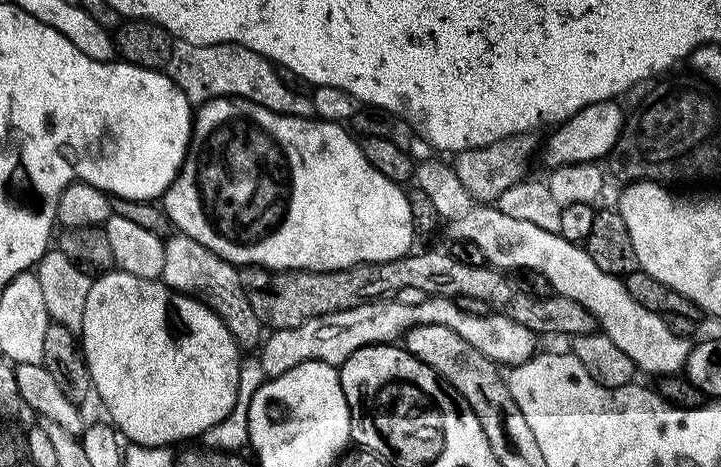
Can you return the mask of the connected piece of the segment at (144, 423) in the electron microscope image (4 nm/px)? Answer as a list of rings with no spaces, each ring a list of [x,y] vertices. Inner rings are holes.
[[[108,270],[97,275],[90,286],[90,294],[86,294],[86,314],[82,314],[79,335],[82,337],[84,357],[88,363],[95,395],[100,395],[100,400],[104,403],[105,410],[108,411],[107,419],[111,421],[116,432],[125,441],[152,448],[176,446],[179,440],[188,440],[191,436],[203,437],[204,432],[210,430],[216,423],[222,422],[234,409],[242,361],[242,352],[235,338],[230,334],[230,330],[226,330],[218,314],[214,314],[203,302],[192,296],[185,296],[182,292],[173,292],[160,280],[134,278],[134,274],[126,274],[119,270]]]

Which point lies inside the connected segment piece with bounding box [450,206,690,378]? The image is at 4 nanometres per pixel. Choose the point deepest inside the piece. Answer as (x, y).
(506, 242)

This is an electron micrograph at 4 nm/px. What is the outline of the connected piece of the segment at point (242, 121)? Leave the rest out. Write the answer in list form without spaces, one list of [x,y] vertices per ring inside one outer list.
[[[241,96],[215,97],[195,109],[192,118],[192,140],[188,143],[188,153],[184,155],[184,165],[180,167],[180,172],[174,178],[174,182],[164,191],[162,207],[165,217],[171,220],[183,235],[194,238],[194,242],[202,242],[206,250],[218,254],[218,258],[226,262],[254,268],[333,272],[355,264],[390,262],[413,251],[412,240],[414,241],[416,236],[411,226],[410,204],[407,201],[405,189],[397,181],[388,180],[386,174],[374,170],[374,166],[366,162],[366,154],[360,148],[360,140],[343,123],[276,113],[272,109],[267,109],[266,106],[255,104]]]

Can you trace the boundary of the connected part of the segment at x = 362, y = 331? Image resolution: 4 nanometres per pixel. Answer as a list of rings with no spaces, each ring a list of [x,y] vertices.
[[[429,296],[418,302],[418,306],[406,306],[395,298],[375,300],[373,304],[354,306],[354,310],[338,310],[334,314],[310,318],[310,322],[302,322],[302,326],[275,329],[263,341],[258,357],[265,377],[268,378],[285,374],[291,367],[307,360],[339,366],[346,362],[346,358],[350,358],[350,354],[354,354],[354,350],[362,350],[371,344],[399,341],[404,333],[419,324],[450,326],[454,334],[462,334],[462,338],[466,338],[470,346],[474,346],[500,366],[521,364],[531,360],[538,352],[537,333],[526,330],[526,326],[518,326],[518,322],[495,314],[465,314],[463,310],[458,310],[455,299],[447,296]]]

